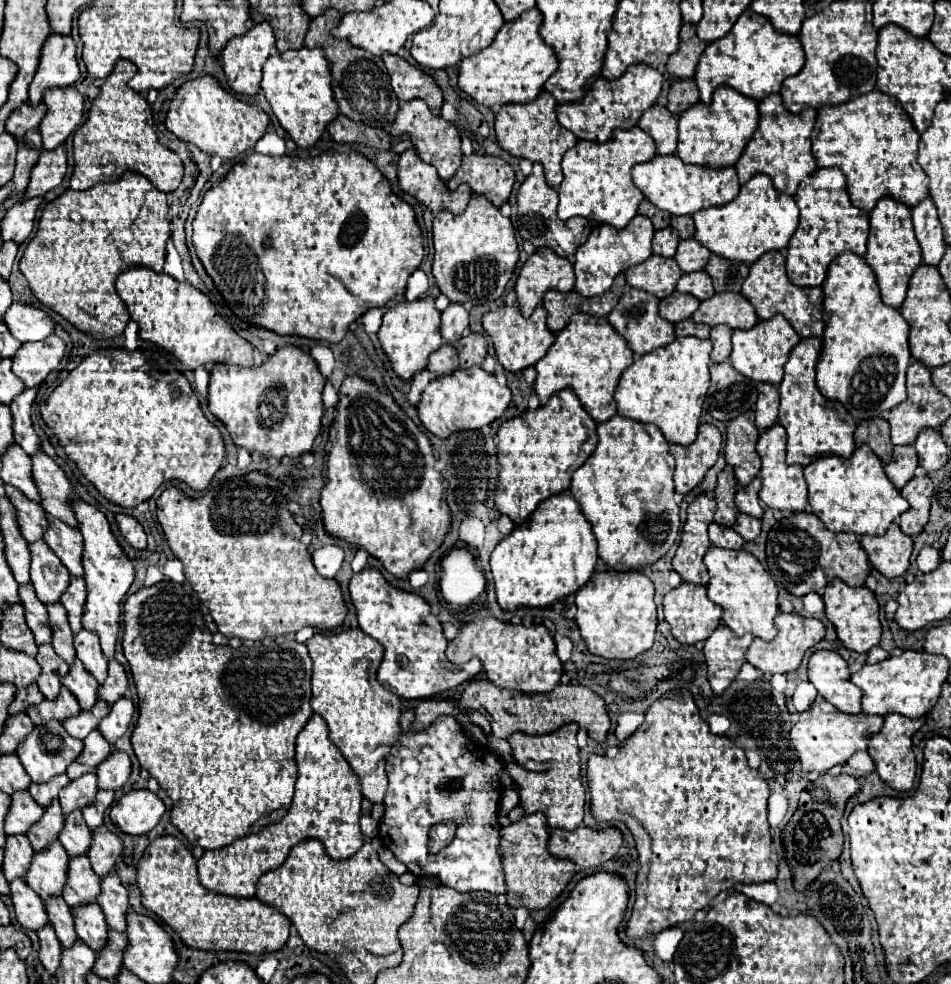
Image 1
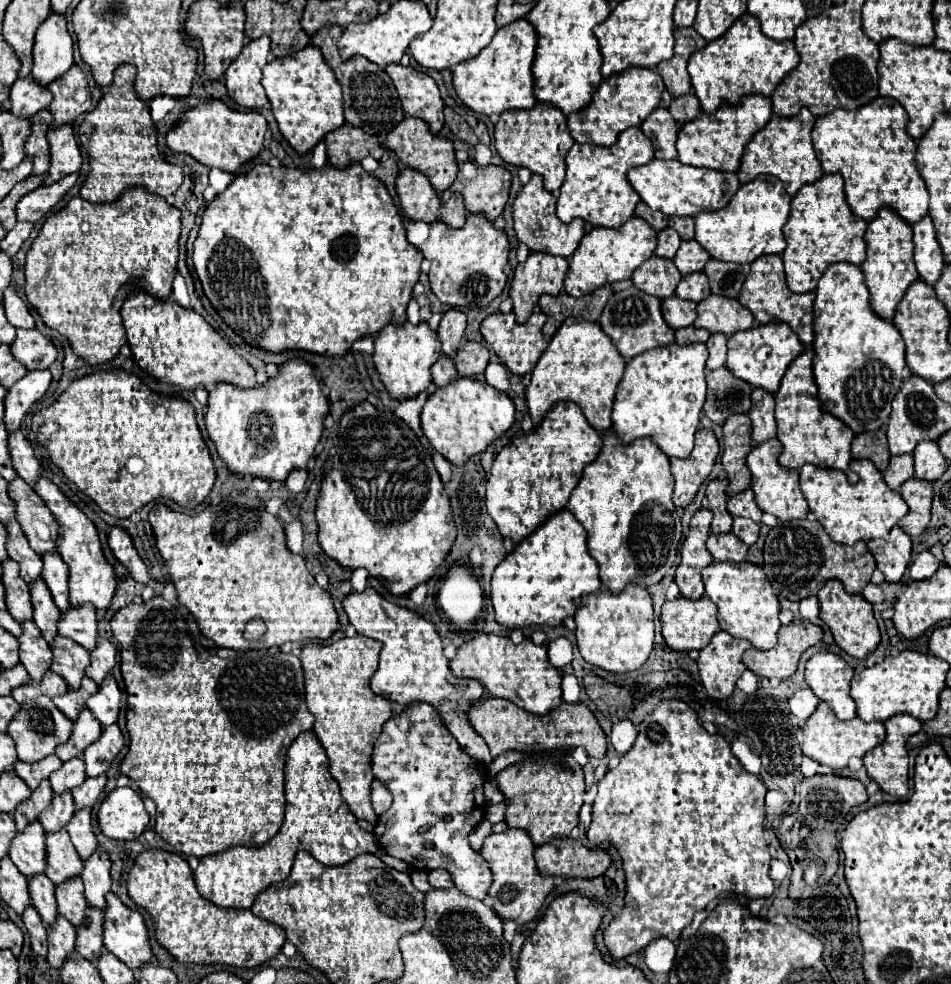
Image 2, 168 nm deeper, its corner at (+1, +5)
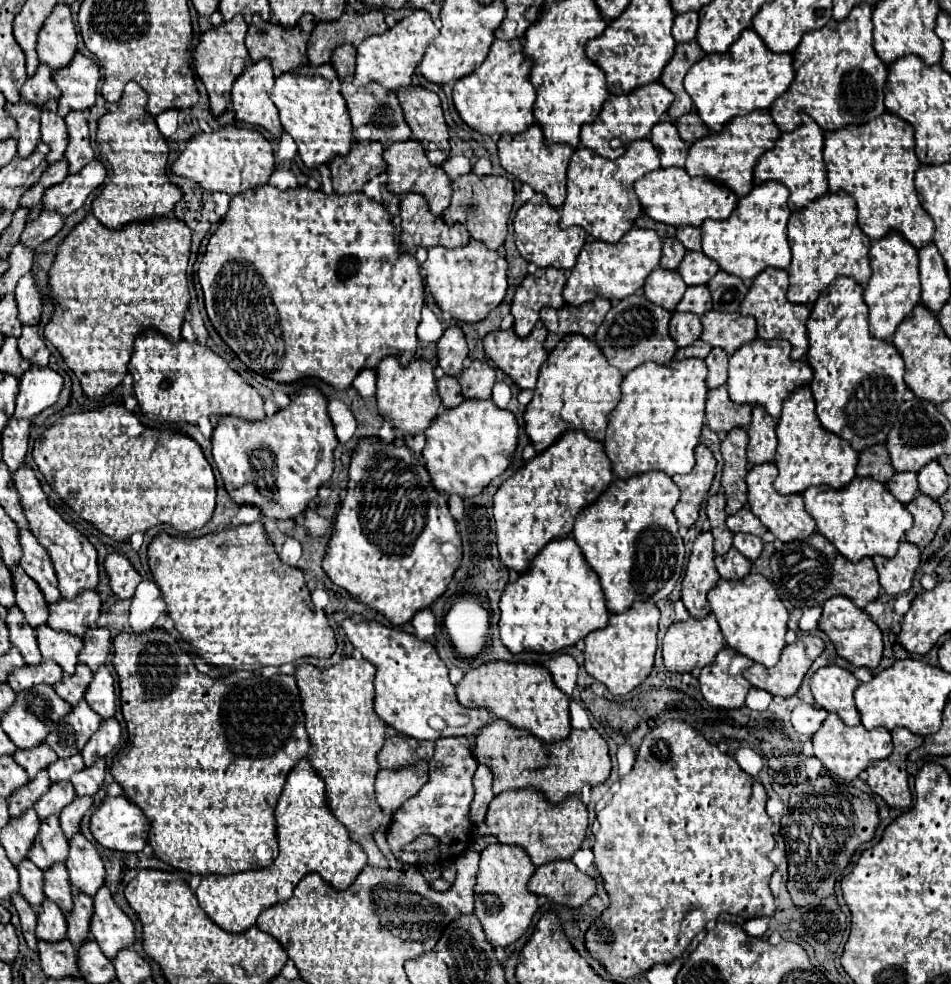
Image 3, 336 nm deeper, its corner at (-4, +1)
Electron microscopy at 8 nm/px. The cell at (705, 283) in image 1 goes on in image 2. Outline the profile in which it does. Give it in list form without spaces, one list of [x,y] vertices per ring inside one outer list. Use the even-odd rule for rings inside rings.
[[[703,271],[699,273],[689,273],[685,275],[679,285],[677,285],[677,291],[675,295],[681,297],[681,299],[689,299],[689,301],[703,301],[707,295],[709,295],[709,281],[707,281],[707,275]]]

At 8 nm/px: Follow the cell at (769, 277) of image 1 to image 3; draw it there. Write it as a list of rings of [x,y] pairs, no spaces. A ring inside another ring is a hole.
[[[768,267],[764,269],[754,281],[740,305],[742,315],[750,315],[758,323],[758,337],[760,339],[786,339],[792,345],[790,357],[802,359],[808,351],[808,339],[806,339],[806,321],[810,317],[810,309],[806,305],[794,305],[786,299],[786,289],[788,289],[788,273],[782,269]]]

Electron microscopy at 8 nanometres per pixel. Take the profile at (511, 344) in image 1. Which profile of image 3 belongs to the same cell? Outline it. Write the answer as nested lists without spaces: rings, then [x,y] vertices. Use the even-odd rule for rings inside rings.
[[[512,329],[488,333],[484,337],[484,353],[520,389],[534,389],[538,371],[548,357],[542,341],[520,339]]]

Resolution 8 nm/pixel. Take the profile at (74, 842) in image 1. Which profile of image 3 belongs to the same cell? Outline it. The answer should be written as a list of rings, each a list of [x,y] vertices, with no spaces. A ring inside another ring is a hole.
[[[60,781],[60,785],[52,783],[48,793],[44,793],[44,797],[40,797],[40,801],[34,805],[34,809],[40,819],[46,819],[52,813],[60,813],[60,809],[64,809],[74,797],[76,797],[76,793],[74,793],[70,781]]]

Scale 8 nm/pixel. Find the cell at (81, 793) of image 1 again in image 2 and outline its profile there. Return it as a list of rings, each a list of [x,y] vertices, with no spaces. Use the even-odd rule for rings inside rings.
[[[77,757],[71,759],[71,761],[67,761],[67,763],[63,763],[63,767],[59,771],[51,773],[51,777],[49,777],[51,787],[53,787],[53,793],[57,793],[57,795],[83,785],[85,779],[87,779],[85,765]]]

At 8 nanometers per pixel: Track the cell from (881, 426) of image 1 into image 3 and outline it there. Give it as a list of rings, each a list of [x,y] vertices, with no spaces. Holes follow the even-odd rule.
[[[872,445],[870,449],[864,449],[858,457],[860,457],[856,467],[858,477],[872,477],[880,483],[888,483],[896,473],[890,463],[886,445]]]

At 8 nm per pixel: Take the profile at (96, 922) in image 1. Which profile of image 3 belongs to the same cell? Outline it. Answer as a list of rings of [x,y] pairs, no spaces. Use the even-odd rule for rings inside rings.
[[[52,865],[48,873],[44,873],[44,895],[50,897],[62,911],[72,909],[72,893],[70,893],[70,879],[64,865]]]

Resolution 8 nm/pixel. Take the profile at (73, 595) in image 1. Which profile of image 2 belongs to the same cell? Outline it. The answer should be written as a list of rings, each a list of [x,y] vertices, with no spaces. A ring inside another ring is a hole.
[[[45,553],[41,555],[45,561],[43,569],[43,579],[53,595],[55,605],[65,613],[69,609],[69,585],[67,585],[67,565],[57,553]],[[49,567],[49,571],[47,571]]]

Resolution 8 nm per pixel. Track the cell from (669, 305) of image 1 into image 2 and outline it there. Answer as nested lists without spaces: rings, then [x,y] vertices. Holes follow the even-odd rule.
[[[671,295],[669,299],[663,299],[661,301],[661,311],[663,311],[663,317],[667,321],[667,325],[671,329],[679,329],[679,327],[687,327],[687,325],[693,325],[695,321],[695,303],[693,301],[683,301],[675,295]]]

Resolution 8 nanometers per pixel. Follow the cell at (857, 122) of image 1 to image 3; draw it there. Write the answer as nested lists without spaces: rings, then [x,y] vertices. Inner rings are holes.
[[[892,113],[880,115],[876,121],[870,121],[868,125],[860,125],[860,127],[852,125],[846,129],[838,129],[836,133],[826,133],[824,161],[826,161],[826,169],[828,169],[830,191],[844,191],[856,201],[858,225],[872,241],[882,239],[884,235],[888,235],[888,231],[898,231],[904,235],[904,239],[908,243],[912,243],[916,249],[920,249],[926,243],[930,245],[930,241],[934,237],[934,223],[932,223],[930,215],[922,209],[916,187],[914,187],[914,173],[920,167],[914,147],[916,147],[916,143],[914,143],[912,125]]]

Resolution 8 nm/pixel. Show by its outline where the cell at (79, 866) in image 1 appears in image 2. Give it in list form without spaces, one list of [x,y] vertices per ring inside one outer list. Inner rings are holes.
[[[67,831],[47,833],[47,871],[45,875],[55,883],[61,885],[71,877],[79,877],[83,871],[83,859],[75,853],[71,845],[71,837]]]

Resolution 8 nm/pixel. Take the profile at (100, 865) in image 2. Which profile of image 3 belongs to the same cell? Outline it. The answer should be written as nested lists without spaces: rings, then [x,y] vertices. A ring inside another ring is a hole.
[[[82,833],[70,837],[68,845],[70,845],[70,853],[64,865],[68,869],[72,885],[88,895],[94,895],[104,885],[104,875],[106,875],[104,863],[96,847]]]

